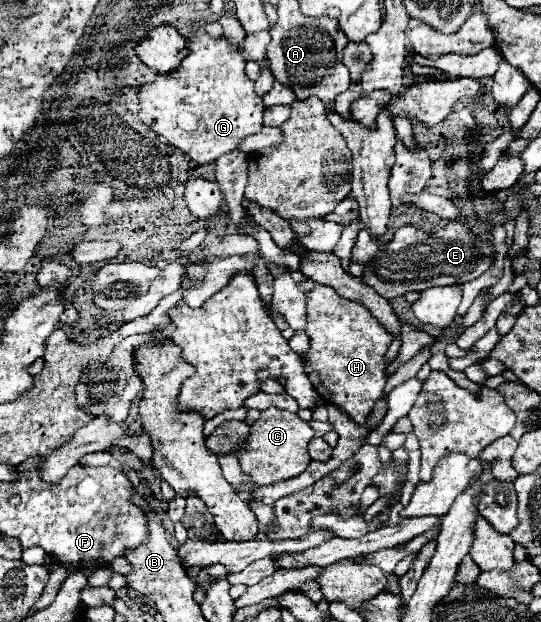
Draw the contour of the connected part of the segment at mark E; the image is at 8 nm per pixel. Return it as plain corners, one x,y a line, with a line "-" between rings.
450,221
442,229
432,233
406,225
394,233
394,239
390,243
386,243
382,249
376,251
374,261
364,265
364,273
360,281
374,287
384,299
392,299
392,297
402,297
408,291
426,291
428,287
434,287
434,285
462,285
466,281
472,281
490,269
490,261
494,259
492,255
494,255
494,249
488,245
486,235
476,237
462,221

